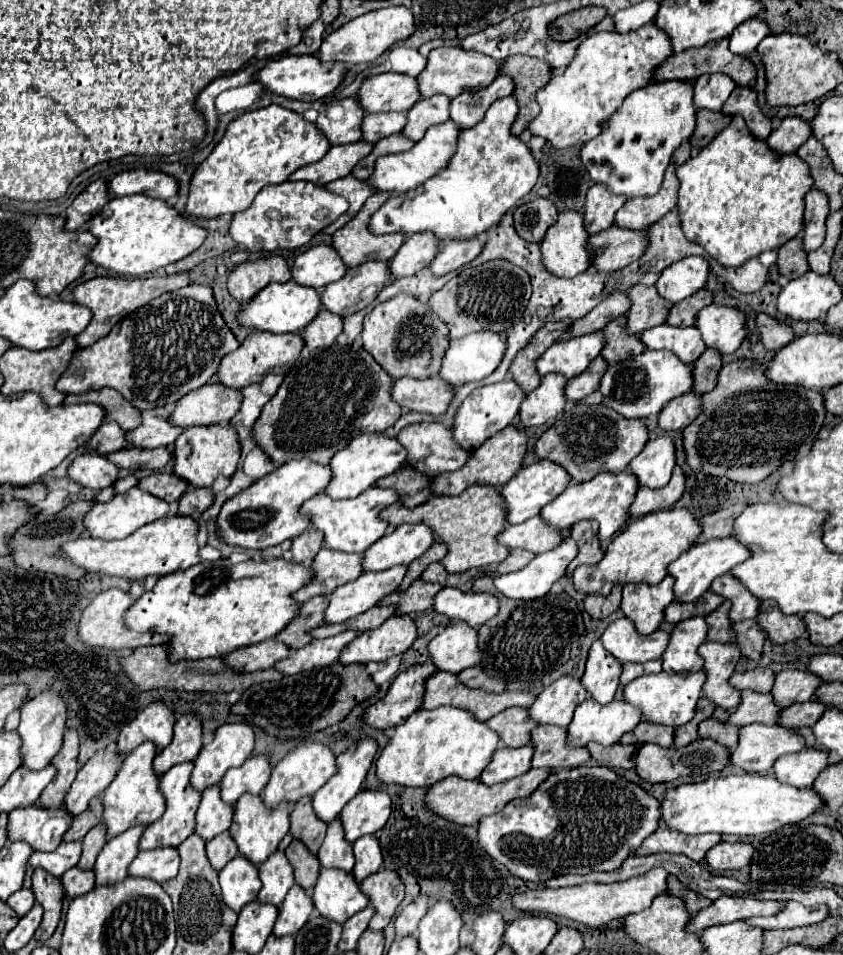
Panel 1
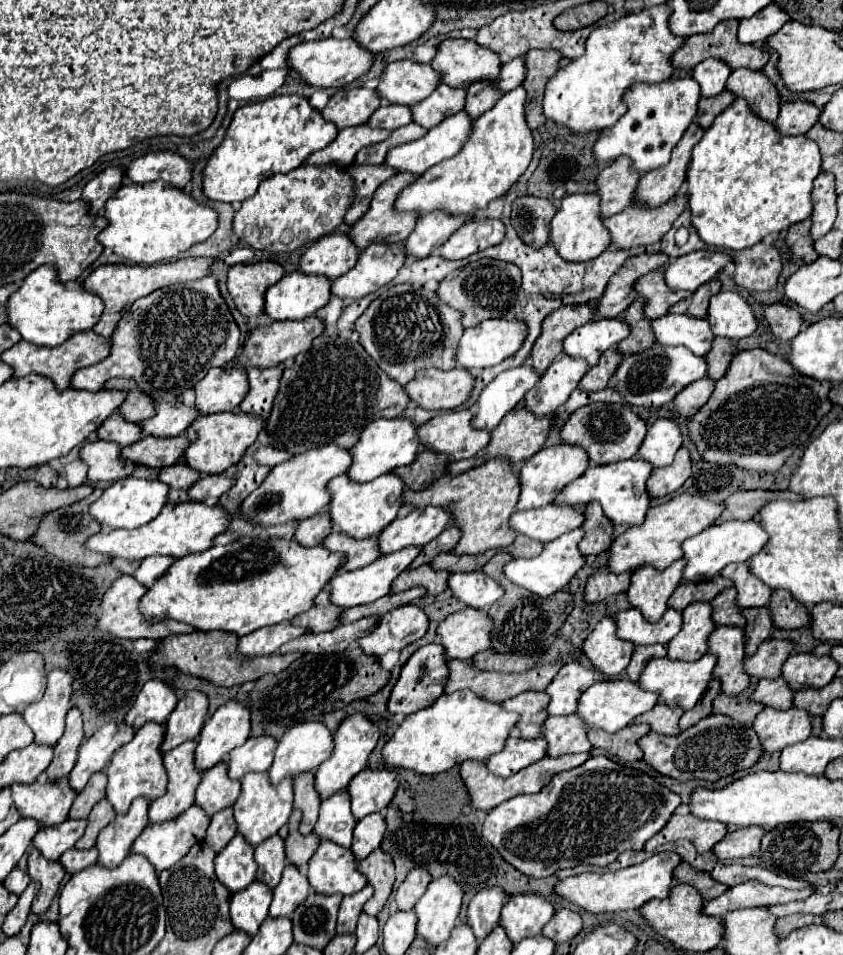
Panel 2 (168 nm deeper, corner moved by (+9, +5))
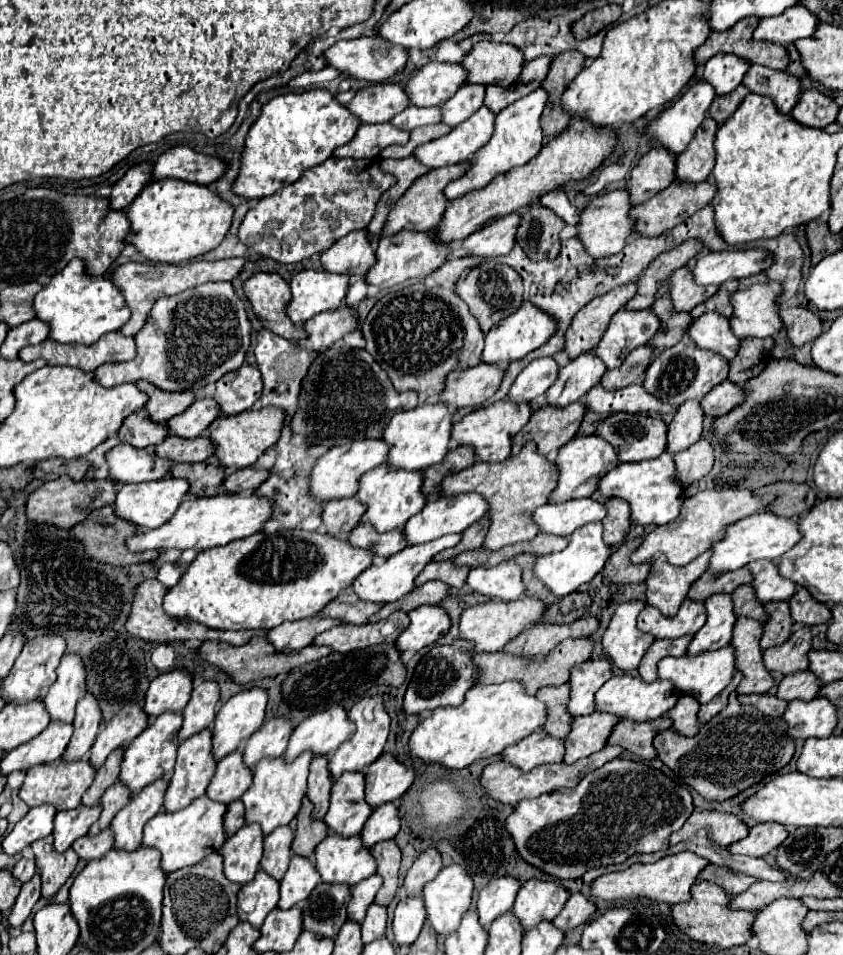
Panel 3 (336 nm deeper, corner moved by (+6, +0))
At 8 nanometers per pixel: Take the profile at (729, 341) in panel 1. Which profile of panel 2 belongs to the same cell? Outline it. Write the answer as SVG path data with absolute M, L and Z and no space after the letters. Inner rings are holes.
M719 292L711 298L709 322L715 336L745 338L757 330L757 316L749 302L739 292Z

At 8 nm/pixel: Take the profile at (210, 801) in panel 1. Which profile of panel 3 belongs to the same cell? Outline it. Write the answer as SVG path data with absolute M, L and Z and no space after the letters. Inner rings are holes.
M234 751L234 755L228 755L226 759L218 761L216 775L210 781L206 795L210 795L212 801L230 805L232 801L240 799L250 785L252 785L252 771L244 767L242 751Z

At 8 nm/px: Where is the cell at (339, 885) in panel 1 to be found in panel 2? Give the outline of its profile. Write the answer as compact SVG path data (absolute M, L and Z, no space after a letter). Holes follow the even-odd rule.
M321 842L309 860L307 878L319 894L355 894L367 884L365 874L357 870L357 858L351 848L335 842Z

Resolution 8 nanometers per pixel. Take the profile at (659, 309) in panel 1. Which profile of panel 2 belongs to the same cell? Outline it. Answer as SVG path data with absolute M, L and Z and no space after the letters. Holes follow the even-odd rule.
M651 272L651 274L641 276L635 284L635 290L639 296L649 300L645 306L647 308L645 316L651 320L665 316L673 304L677 304L683 298L691 298L691 294L693 294L693 292L685 292L685 290L671 290L665 284L663 272Z

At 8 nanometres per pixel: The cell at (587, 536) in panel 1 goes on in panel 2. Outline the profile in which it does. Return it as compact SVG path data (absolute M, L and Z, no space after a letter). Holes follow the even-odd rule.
M591 502L585 508L585 536L579 544L579 550L585 556L595 556L611 548L613 542L613 522L603 514L599 502Z

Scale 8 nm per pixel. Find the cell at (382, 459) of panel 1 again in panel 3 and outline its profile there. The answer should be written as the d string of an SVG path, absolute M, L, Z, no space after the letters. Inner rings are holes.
M426 401L412 411L400 411L392 417L384 429L382 441L390 447L386 465L406 471L422 471L434 463L440 463L450 449L450 429L452 429L452 411L448 405L438 401Z

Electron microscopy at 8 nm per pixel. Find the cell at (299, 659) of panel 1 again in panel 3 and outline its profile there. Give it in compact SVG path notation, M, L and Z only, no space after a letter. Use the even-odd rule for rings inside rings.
M378 621L374 625L338 625L330 631L320 633L314 639L314 645L328 645L336 653L348 653L356 649L366 649L372 645L378 645L384 641L380 629L384 621Z

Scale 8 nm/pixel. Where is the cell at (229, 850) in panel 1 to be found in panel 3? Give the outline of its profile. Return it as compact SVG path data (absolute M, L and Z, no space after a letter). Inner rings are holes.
M238 799L234 803L228 805L228 811L224 815L224 831L226 831L226 839L234 835L234 831L238 831L244 825L244 803Z

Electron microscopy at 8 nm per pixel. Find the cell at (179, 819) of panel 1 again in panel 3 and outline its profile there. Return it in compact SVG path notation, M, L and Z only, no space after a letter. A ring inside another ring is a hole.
M206 729L198 735L192 735L184 743L180 743L176 771L174 771L174 777L170 779L170 785L168 785L166 795L164 795L164 811L176 813L176 811L188 807L194 799L198 799L198 795L204 795L208 783L212 781L212 777L216 773L216 761L210 755L210 743L212 743L210 729Z

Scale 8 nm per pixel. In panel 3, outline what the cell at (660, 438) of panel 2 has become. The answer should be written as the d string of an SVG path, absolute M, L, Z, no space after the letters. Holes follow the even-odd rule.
M690 399L682 403L668 425L668 445L666 453L676 455L700 439L704 413L700 409L700 399Z

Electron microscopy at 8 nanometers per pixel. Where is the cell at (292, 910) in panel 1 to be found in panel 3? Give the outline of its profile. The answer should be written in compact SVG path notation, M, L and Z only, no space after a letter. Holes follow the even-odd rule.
M294 855L284 879L280 881L278 909L290 909L300 901L308 899L308 895L318 885L318 881L320 875L314 869L314 863L310 859L302 859L300 855Z

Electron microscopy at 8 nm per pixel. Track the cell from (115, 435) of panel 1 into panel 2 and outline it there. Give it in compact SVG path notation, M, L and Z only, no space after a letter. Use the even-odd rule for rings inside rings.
M113 412L103 422L103 426L97 430L97 436L101 440L109 440L109 442L117 442L121 446L127 446L127 444L135 444L137 440L141 440L141 426L131 424L119 412Z

